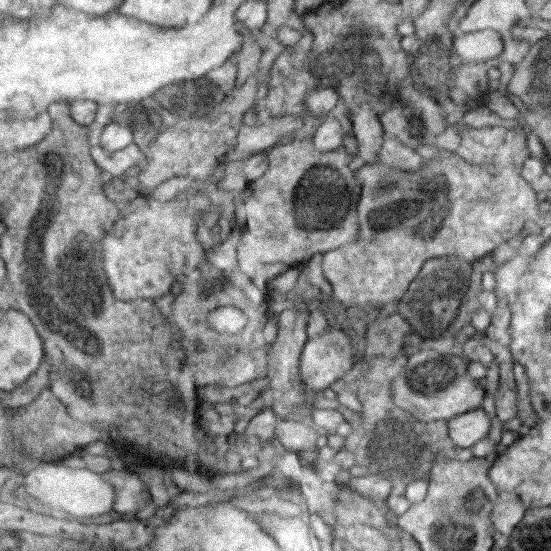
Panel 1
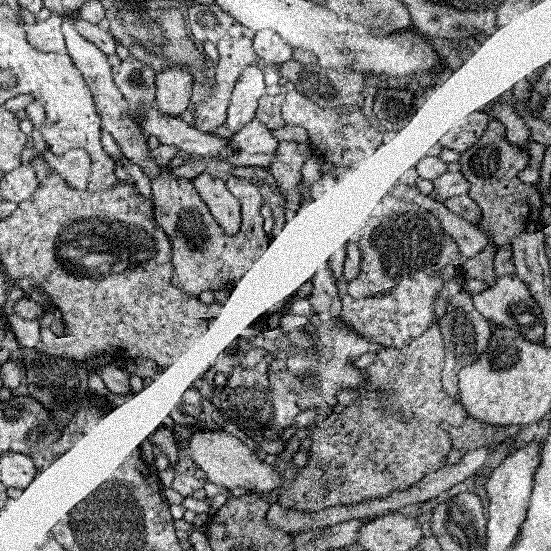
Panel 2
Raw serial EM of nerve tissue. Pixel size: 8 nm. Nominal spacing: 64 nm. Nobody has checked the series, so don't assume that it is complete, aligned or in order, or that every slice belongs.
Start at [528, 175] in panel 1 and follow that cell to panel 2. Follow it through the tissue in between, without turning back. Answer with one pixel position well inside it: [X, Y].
[16, 187]

